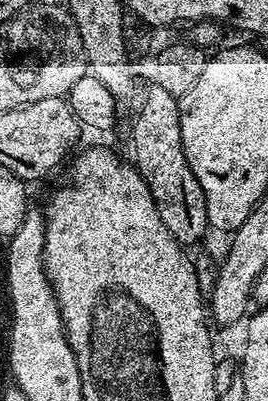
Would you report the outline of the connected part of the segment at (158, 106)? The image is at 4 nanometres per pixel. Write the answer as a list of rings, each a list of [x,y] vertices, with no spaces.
[[[149,87],[148,97],[140,104],[136,112],[136,121],[132,124],[132,156],[131,163],[140,171],[140,176],[146,182],[150,194],[154,198],[154,206],[158,206],[158,215],[162,218],[166,230],[174,234],[181,246],[196,244],[204,235],[210,232],[208,215],[206,214],[206,198],[202,194],[202,186],[198,178],[194,178],[194,170],[190,162],[186,162],[186,154],[182,146],[182,126],[180,125],[180,101],[171,96],[167,90]]]

